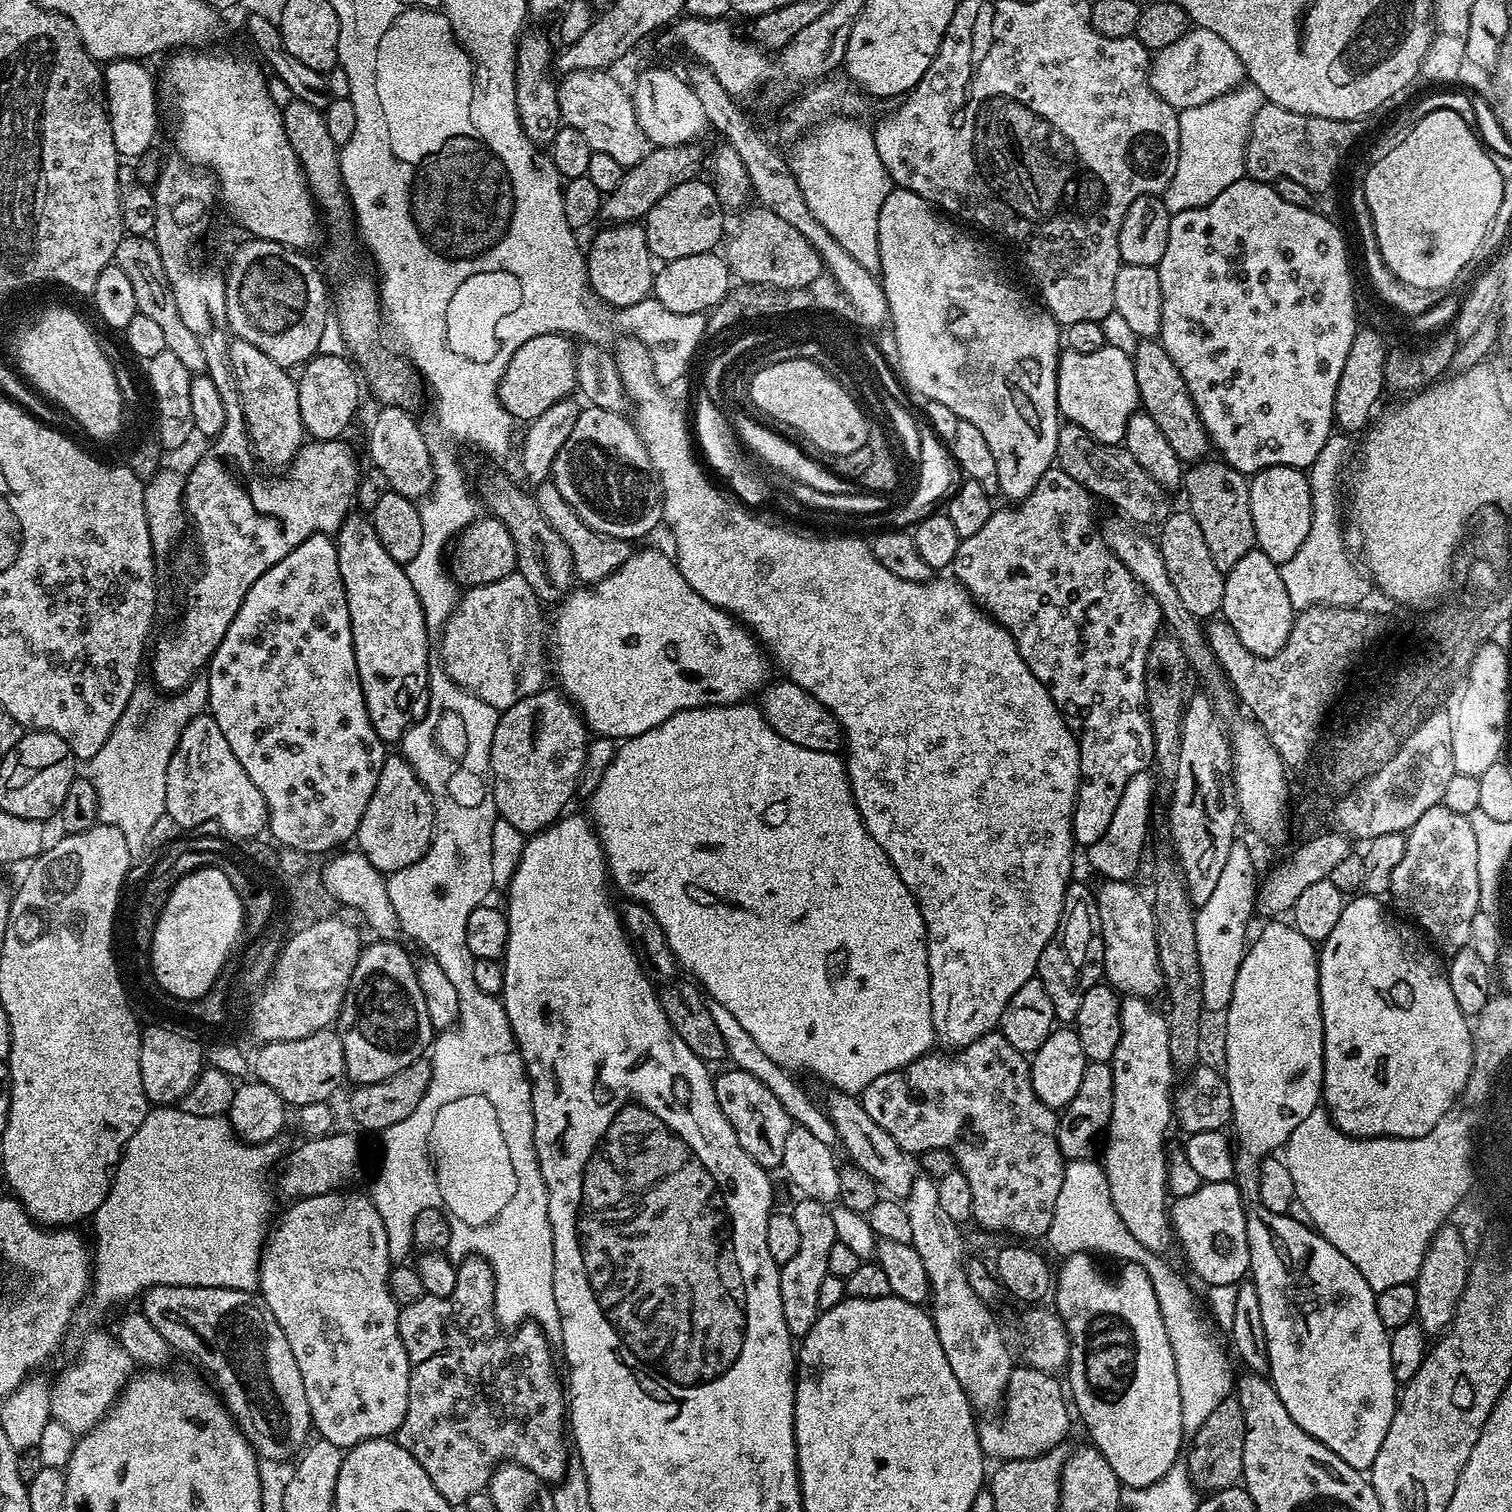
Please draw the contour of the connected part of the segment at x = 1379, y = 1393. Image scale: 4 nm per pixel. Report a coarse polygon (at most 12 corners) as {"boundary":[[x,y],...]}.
{"boundary":[[1244,1209],[1286,1414],[1367,1473],[1396,1413],[1390,1329],[1303,1219]]}

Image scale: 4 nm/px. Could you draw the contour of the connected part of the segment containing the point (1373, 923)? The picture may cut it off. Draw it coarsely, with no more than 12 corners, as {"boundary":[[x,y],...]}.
{"boundary":[[1356,894],[1319,945],[1323,1107],[1453,1111],[1472,1028],[1433,945]]}

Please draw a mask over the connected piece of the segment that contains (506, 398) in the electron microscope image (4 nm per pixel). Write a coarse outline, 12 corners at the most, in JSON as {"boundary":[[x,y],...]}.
{"boundary":[[538,334],[502,374],[502,406],[530,422],[577,391],[577,345]]}

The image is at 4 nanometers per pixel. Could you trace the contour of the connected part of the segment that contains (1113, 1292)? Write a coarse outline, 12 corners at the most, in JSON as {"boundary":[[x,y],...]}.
{"boundary":[[1145,1269],[1054,1276],[1066,1388],[1125,1489],[1179,1459],[1174,1350]]}

